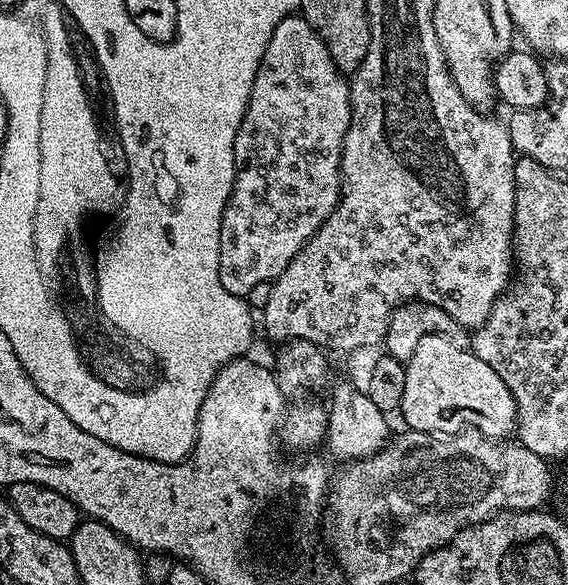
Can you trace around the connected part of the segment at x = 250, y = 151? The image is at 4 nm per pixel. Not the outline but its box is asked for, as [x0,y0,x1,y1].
[219,16,351,298]

